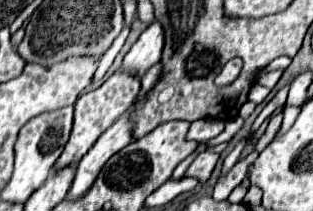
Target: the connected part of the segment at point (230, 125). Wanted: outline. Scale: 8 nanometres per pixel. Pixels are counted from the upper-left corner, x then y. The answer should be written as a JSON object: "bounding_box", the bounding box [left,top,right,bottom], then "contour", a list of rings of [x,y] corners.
{"bounding_box":[208,115,244,145],"contour":[[[239,115],[234,119],[228,120],[225,122],[225,128],[222,133],[220,133],[217,137],[210,139],[208,141],[208,145],[218,145],[224,142],[229,142],[235,134],[242,128],[244,124],[244,119]]]}

